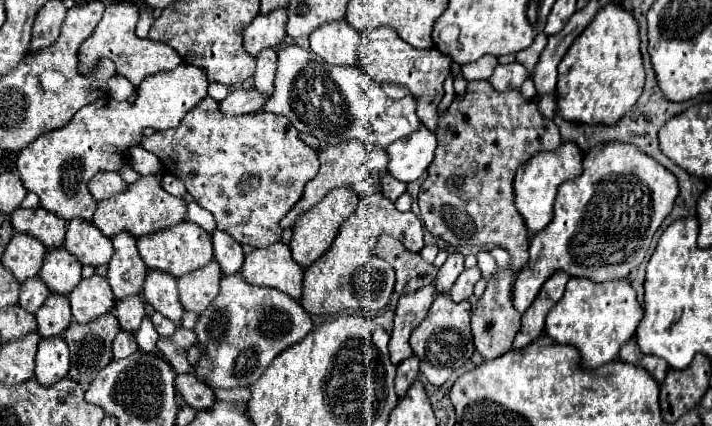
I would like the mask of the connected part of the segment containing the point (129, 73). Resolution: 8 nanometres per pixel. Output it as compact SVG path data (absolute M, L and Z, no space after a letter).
M119 2L119 4L109 6L105 10L99 26L95 28L95 32L87 38L87 42L79 50L81 68L93 68L99 58L109 58L109 60L113 60L113 64L117 68L117 74L125 76L133 86L139 86L139 82L145 76L177 68L181 64L181 58L177 56L177 52L169 44L153 42L149 38L143 40L135 34L137 14L139 14L139 8L129 4L129 2Z

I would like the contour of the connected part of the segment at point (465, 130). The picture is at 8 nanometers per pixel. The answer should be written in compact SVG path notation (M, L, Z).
M473 80L467 84L467 90L463 96L455 96L451 106L439 114L439 126L435 130L437 134L437 160L433 160L433 166L429 166L427 170L427 178L425 182L421 184L421 190L419 190L419 198L417 198L417 204L419 204L419 210L421 210L421 220L425 222L425 228L435 236L435 238L441 238L445 244L449 246L501 246L501 248L507 248L509 254L511 254L511 268L513 272L519 272L521 266L525 266L527 262L527 228L525 228L525 222L521 218L521 214L517 212L515 208L515 200L513 200L513 178L515 178L515 172L517 168L521 166L521 162L527 162L537 150L555 150L559 144L561 144L561 136L559 136L559 128L553 120L545 118L541 112L539 112L539 104L535 98L525 98L521 94L521 90L507 90L507 92L497 92L489 80Z

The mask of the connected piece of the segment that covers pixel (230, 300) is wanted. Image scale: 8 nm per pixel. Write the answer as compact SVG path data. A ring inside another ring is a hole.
M239 272L223 276L215 302L199 314L193 328L197 340L207 346L207 356L201 356L197 376L213 388L247 388L279 352L303 340L311 328L311 316L285 292L249 284Z

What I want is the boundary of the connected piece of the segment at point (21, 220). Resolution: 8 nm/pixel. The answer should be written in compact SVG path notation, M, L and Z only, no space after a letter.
M17 208L11 216L11 226L17 232L27 232L31 236L37 236L47 248L59 248L63 246L65 238L65 228L67 222L59 218L57 214L51 214L45 208Z

